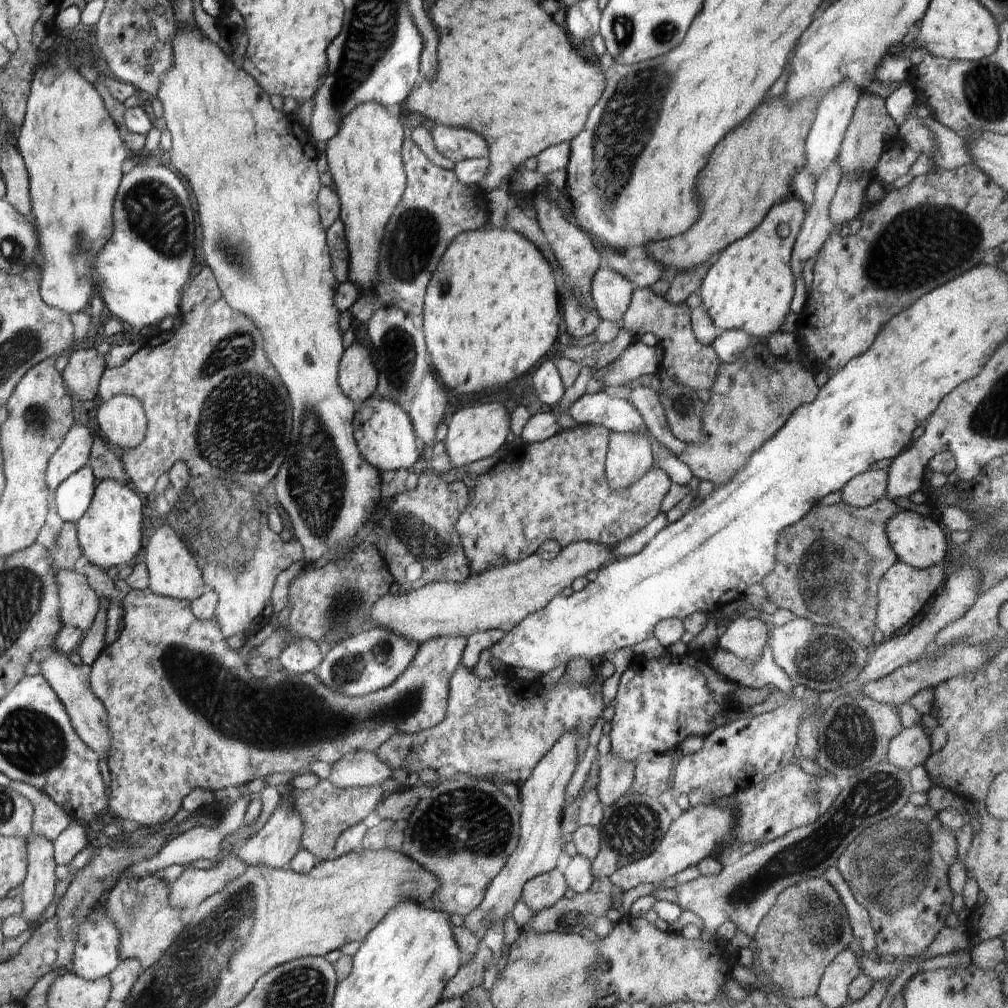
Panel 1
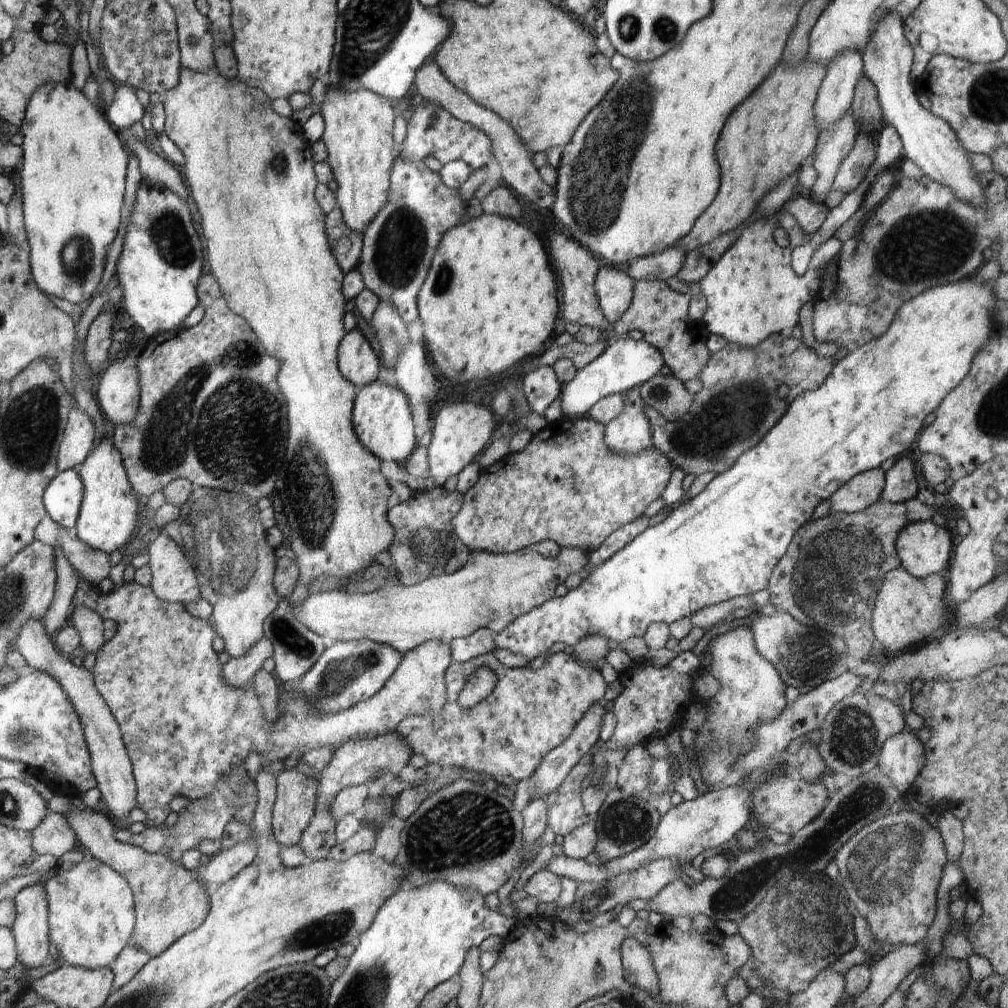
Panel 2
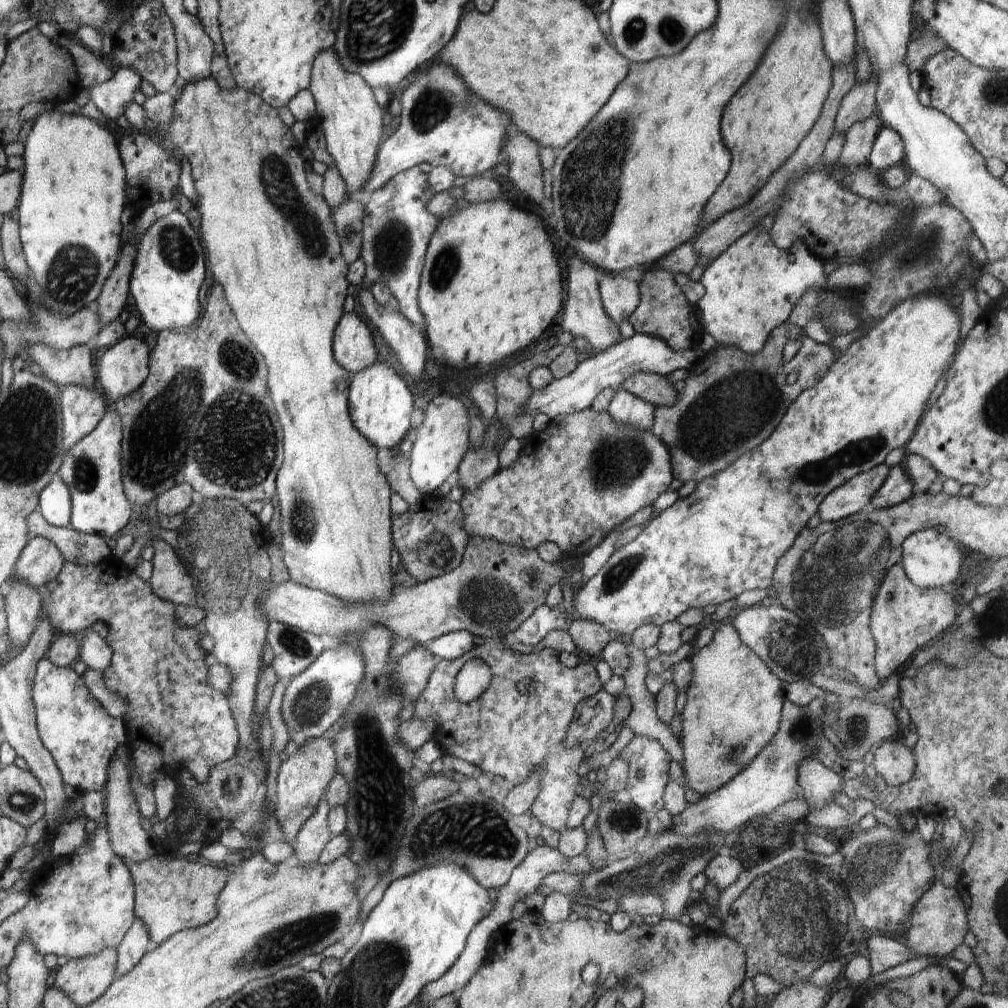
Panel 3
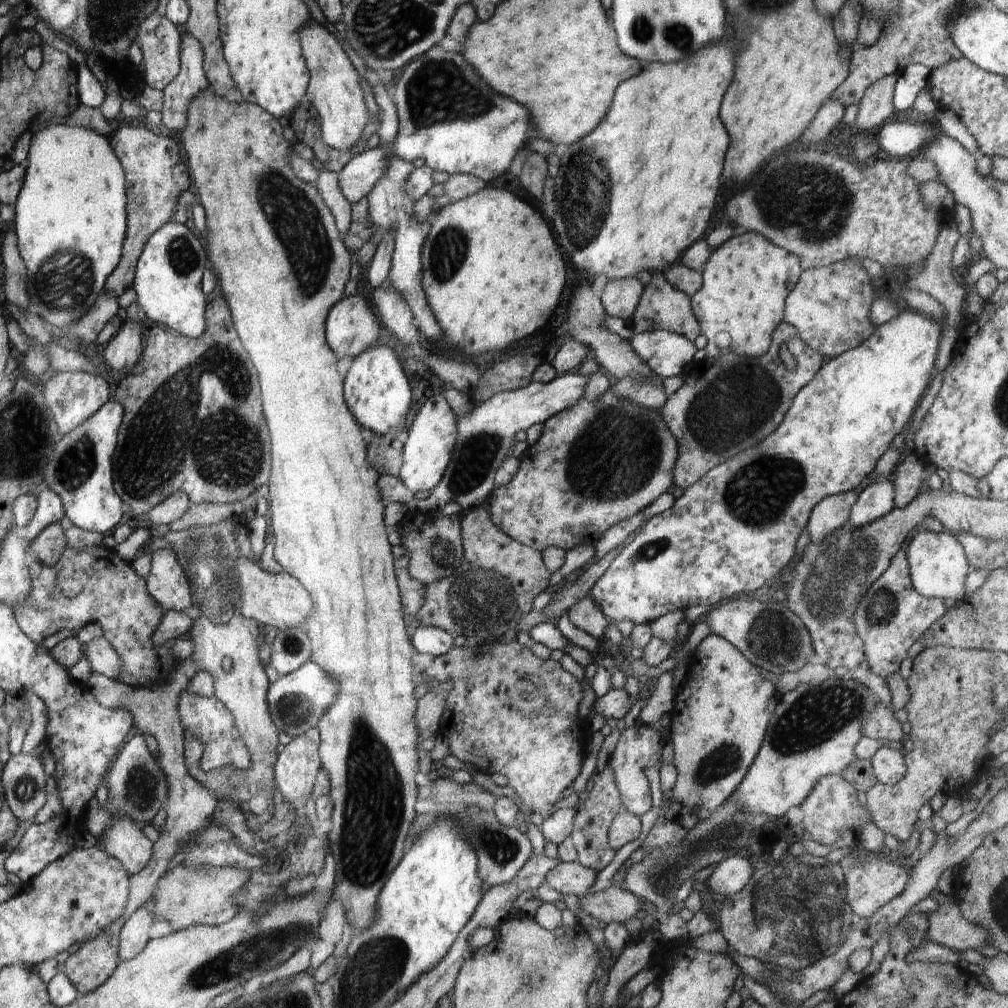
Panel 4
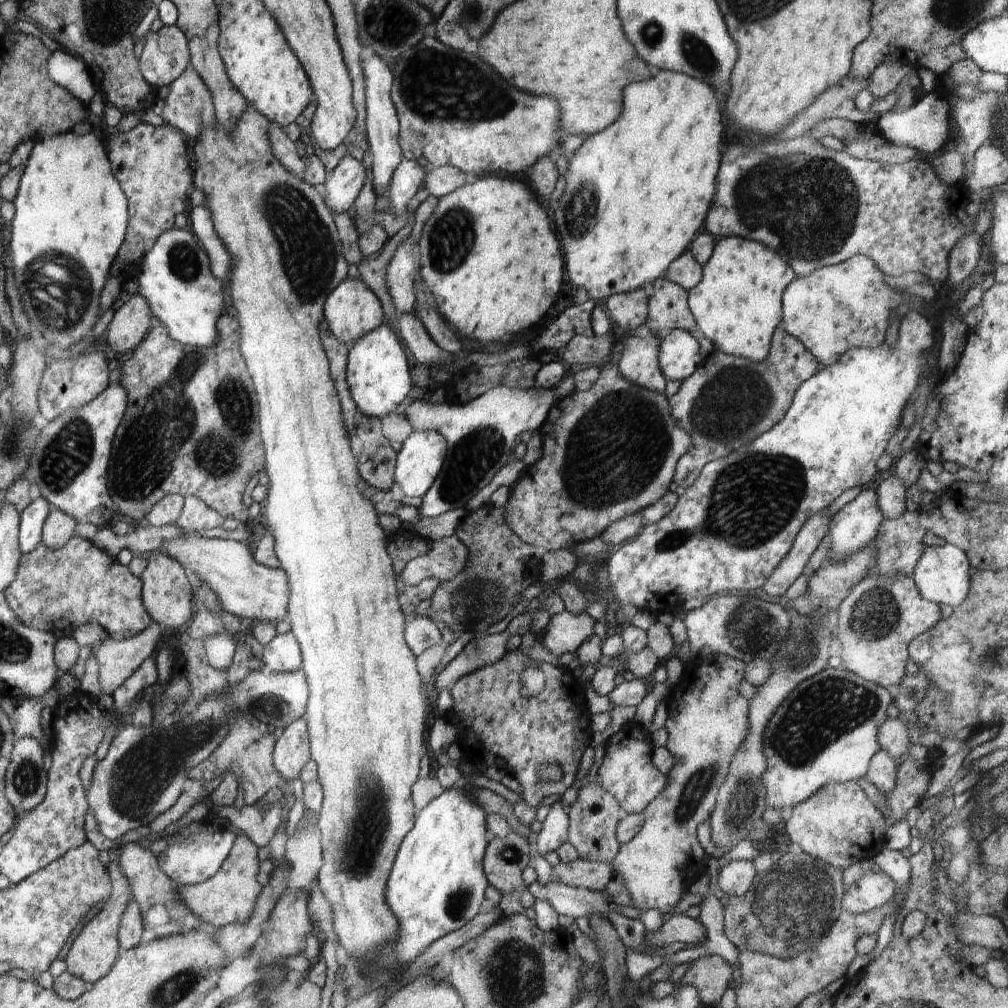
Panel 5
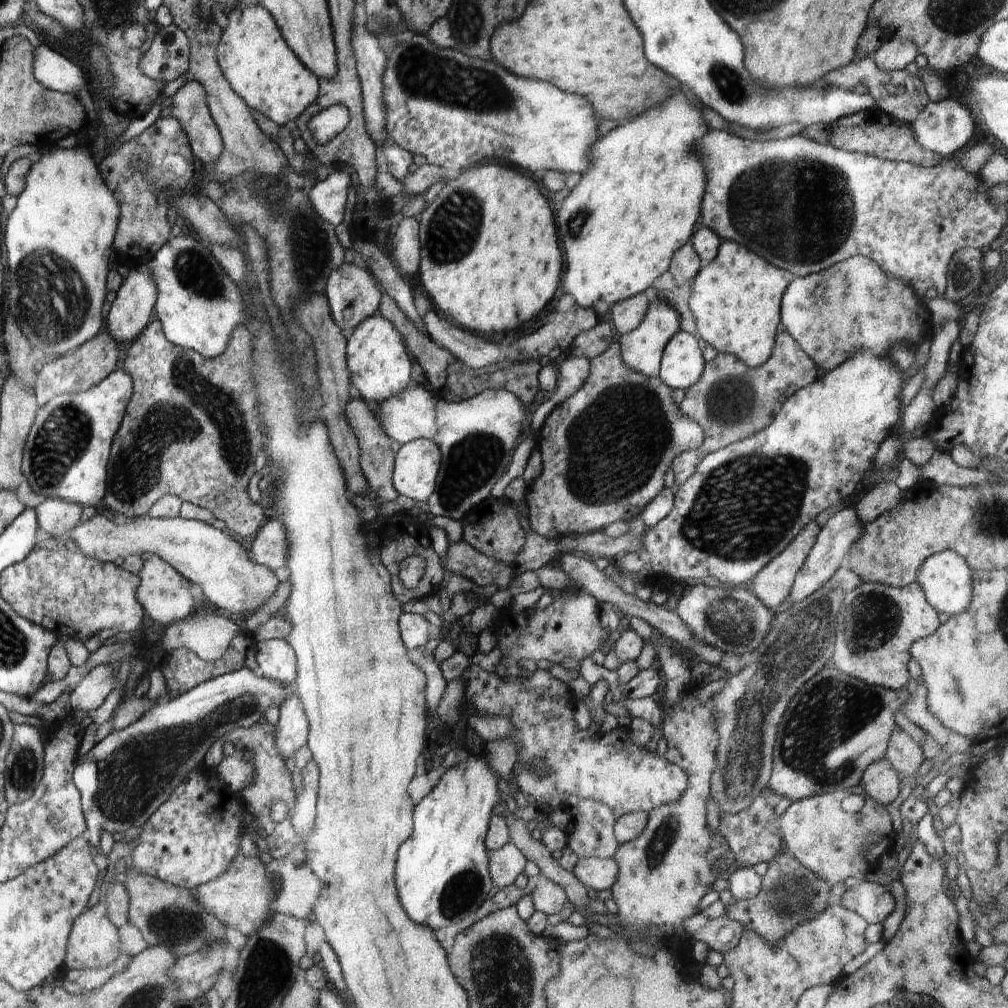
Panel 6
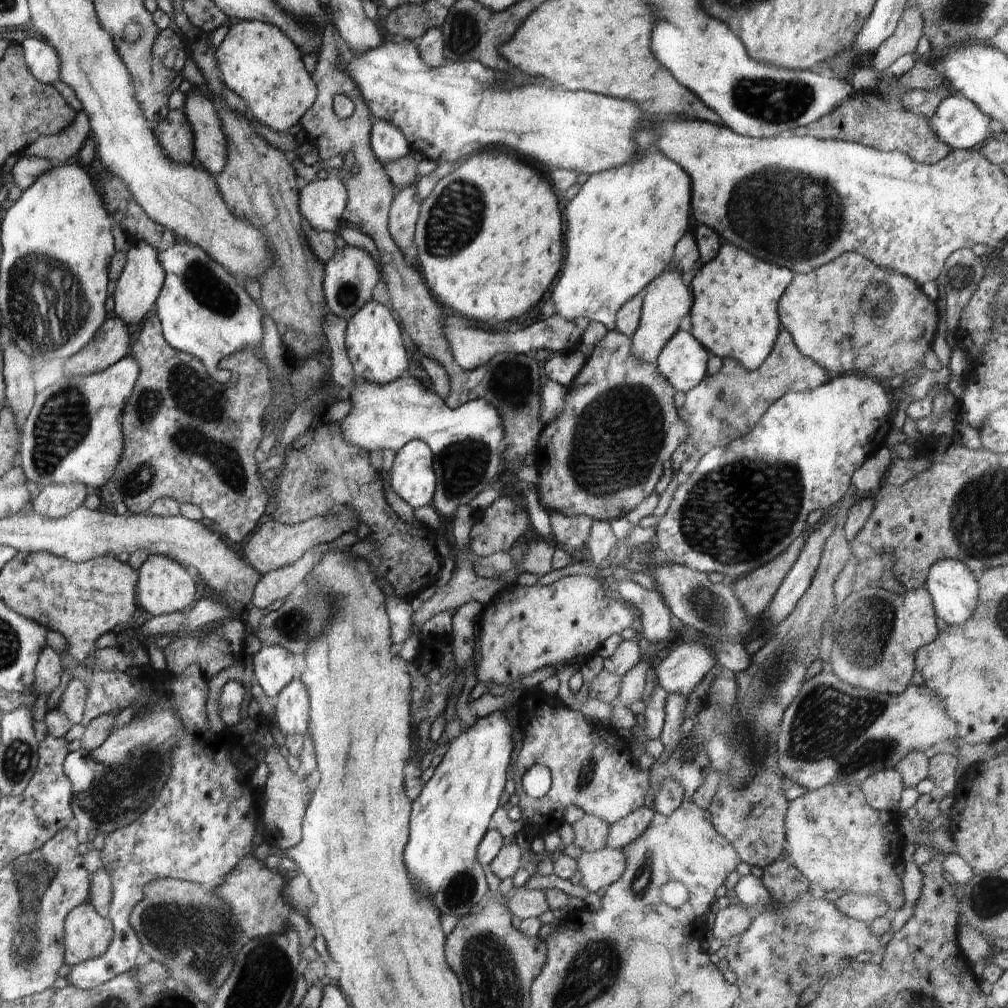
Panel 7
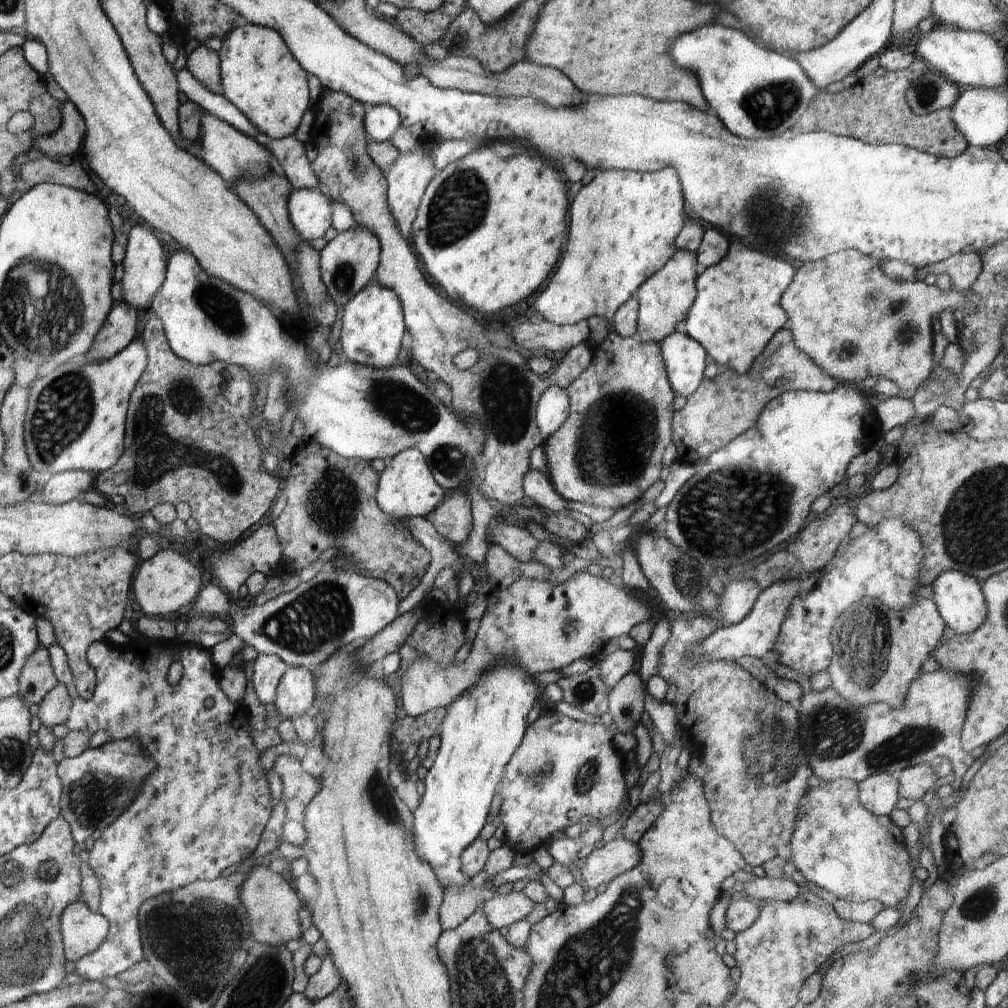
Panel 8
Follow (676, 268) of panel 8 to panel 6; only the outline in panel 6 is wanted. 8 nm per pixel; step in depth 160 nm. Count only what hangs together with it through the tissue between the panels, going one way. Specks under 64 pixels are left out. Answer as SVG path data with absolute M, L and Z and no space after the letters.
M658 296L649 305L643 321L630 332L621 334L619 345L622 360L632 369L647 377L659 377L661 358L670 339L680 330L680 315L674 306Z

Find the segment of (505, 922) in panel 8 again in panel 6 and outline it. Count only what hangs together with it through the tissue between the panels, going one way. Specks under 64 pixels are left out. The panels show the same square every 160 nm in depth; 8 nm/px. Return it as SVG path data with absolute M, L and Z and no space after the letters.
M542 875L531 893L535 910L547 915L562 912L570 904L563 886Z

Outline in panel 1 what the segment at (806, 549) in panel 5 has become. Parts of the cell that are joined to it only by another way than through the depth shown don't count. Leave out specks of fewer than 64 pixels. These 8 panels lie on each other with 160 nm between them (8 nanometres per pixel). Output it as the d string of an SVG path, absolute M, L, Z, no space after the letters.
M870 470L852 477L841 490L842 501L850 506L867 507L887 496L888 470Z

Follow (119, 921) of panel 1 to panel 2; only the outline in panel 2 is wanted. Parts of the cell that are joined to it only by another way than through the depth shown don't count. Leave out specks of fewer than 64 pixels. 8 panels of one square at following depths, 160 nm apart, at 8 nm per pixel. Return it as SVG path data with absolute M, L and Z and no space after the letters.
M96 809L80 812L74 810L72 814L61 814L67 818L70 826L74 829L79 846L97 858L100 862L118 871L130 884L135 893L136 901L136 926L130 944L139 946L147 955L153 959L162 954L170 945L184 936L184 933L196 930L207 918L210 912L210 893L199 879L195 878L195 872L190 872L181 863L172 862L170 859L160 857L160 854L149 853L140 847L121 843L116 838L117 825L105 814Z

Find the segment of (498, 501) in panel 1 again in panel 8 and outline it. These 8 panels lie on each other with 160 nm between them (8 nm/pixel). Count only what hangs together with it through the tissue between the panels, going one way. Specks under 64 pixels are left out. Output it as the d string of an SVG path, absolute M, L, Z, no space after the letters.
M611 330L593 351L588 368L565 389L570 401L566 422L546 440L548 477L555 491L567 501L598 505L617 511L636 503L658 479L662 470L662 454L673 441L672 406L675 392L667 377L660 345L643 343L638 336L620 336Z

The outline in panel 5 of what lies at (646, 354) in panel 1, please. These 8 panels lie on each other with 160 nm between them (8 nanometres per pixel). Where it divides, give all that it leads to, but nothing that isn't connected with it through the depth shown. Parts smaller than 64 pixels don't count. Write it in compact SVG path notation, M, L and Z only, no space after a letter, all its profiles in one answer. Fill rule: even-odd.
M676 329L660 339L660 369L667 381L687 380L701 361L699 342L690 332ZM499 385L491 387L479 398L464 404L453 405L447 401L432 404L427 400L415 400L406 406L406 418L416 430L436 430L446 440L447 456L417 508L421 517L436 518L448 511L465 508L467 503L483 490L492 478L514 457L516 438L523 432L538 431L548 412L558 402L555 390L544 388L518 389Z

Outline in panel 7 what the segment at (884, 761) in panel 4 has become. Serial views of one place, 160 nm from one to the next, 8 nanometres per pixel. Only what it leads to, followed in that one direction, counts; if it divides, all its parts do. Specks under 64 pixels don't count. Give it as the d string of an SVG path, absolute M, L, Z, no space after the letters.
M882 769L860 784L862 800L873 809L898 813L900 794L906 787L902 775L894 769Z

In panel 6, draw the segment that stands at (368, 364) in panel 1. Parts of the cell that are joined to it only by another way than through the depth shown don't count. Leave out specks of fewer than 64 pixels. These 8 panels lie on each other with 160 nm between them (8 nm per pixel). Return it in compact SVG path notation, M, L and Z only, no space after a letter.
M344 263L332 272L326 286L326 296L334 321L340 328L356 328L364 319L378 313L381 290L376 286L370 270Z

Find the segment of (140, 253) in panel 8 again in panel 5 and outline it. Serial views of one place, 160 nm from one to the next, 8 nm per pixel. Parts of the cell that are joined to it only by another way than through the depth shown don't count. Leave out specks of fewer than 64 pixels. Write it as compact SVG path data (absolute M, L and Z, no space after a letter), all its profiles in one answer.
M139 291L115 311L108 326L108 346L117 354L133 352L150 328L150 302Z

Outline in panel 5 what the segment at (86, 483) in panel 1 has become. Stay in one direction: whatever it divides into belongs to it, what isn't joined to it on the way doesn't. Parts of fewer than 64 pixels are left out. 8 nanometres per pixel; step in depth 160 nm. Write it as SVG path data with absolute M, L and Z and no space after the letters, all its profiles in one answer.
M36 498L22 510L19 522L19 548L22 554L34 551L41 542L44 522L50 512L49 503L44 498Z

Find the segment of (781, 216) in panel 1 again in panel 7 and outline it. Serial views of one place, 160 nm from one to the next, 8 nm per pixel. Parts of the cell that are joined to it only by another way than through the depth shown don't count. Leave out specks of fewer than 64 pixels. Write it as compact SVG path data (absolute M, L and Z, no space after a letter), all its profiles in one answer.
M723 242L718 254L710 262L702 264L692 280L690 291L693 303L689 312L692 318L691 333L710 354L742 364L743 371L751 372L760 368L782 329L779 300L792 278L794 274L790 270L768 264L733 244Z

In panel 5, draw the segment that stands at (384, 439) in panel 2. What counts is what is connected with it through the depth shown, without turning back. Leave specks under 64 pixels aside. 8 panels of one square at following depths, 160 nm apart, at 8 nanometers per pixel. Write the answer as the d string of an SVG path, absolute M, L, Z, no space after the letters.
M380 324L378 328L370 330L368 334L364 334L362 338L358 338L356 342L348 347L347 382L350 386L350 394L352 394L356 407L367 416L380 419L386 414L393 414L412 390L410 362L406 358L404 348L399 341L389 325Z

